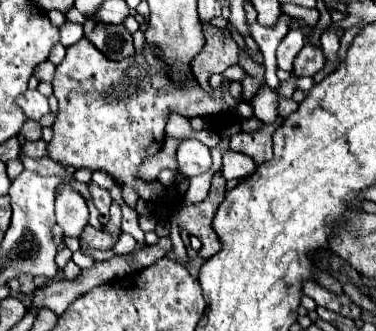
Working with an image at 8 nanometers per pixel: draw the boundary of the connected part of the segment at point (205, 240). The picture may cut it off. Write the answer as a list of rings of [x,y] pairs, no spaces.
[[[218,172],[212,176],[210,192],[202,202],[198,202],[198,204],[186,202],[186,204],[180,204],[178,208],[174,208],[176,224],[182,230],[186,230],[190,236],[200,238],[200,242],[202,242],[200,256],[202,258],[210,258],[220,250],[220,240],[212,228],[212,220],[214,220],[214,214],[216,214],[220,202],[224,200],[224,194],[226,194],[226,180],[224,180],[222,172]]]

